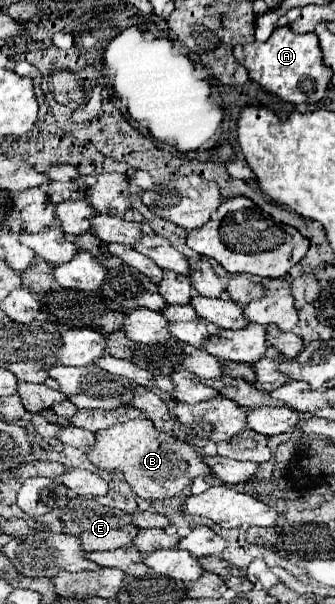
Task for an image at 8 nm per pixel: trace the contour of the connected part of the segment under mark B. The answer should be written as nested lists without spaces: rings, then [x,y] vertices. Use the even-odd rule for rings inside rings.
[[[128,420],[106,430],[98,430],[94,436],[94,446],[86,450],[88,460],[100,470],[122,472],[124,480],[140,498],[172,498],[178,496],[196,476],[212,476],[210,468],[202,462],[200,452],[170,434],[158,432],[150,420]]]

